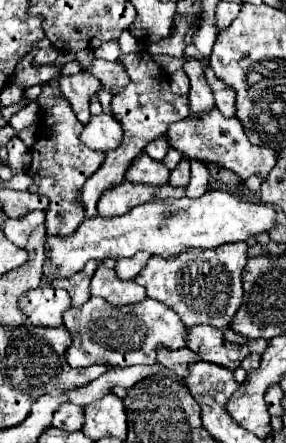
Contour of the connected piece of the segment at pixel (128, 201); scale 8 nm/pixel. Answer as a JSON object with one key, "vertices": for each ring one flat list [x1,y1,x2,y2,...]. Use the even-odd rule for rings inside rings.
{"vertices":[[124,180,112,192,104,192,98,204,98,214,104,218,114,218,114,216,124,216,130,212,136,204,144,202,158,202,166,198,182,198,186,196,184,188,172,188,170,184,166,186,148,186,148,184,132,184]]}

